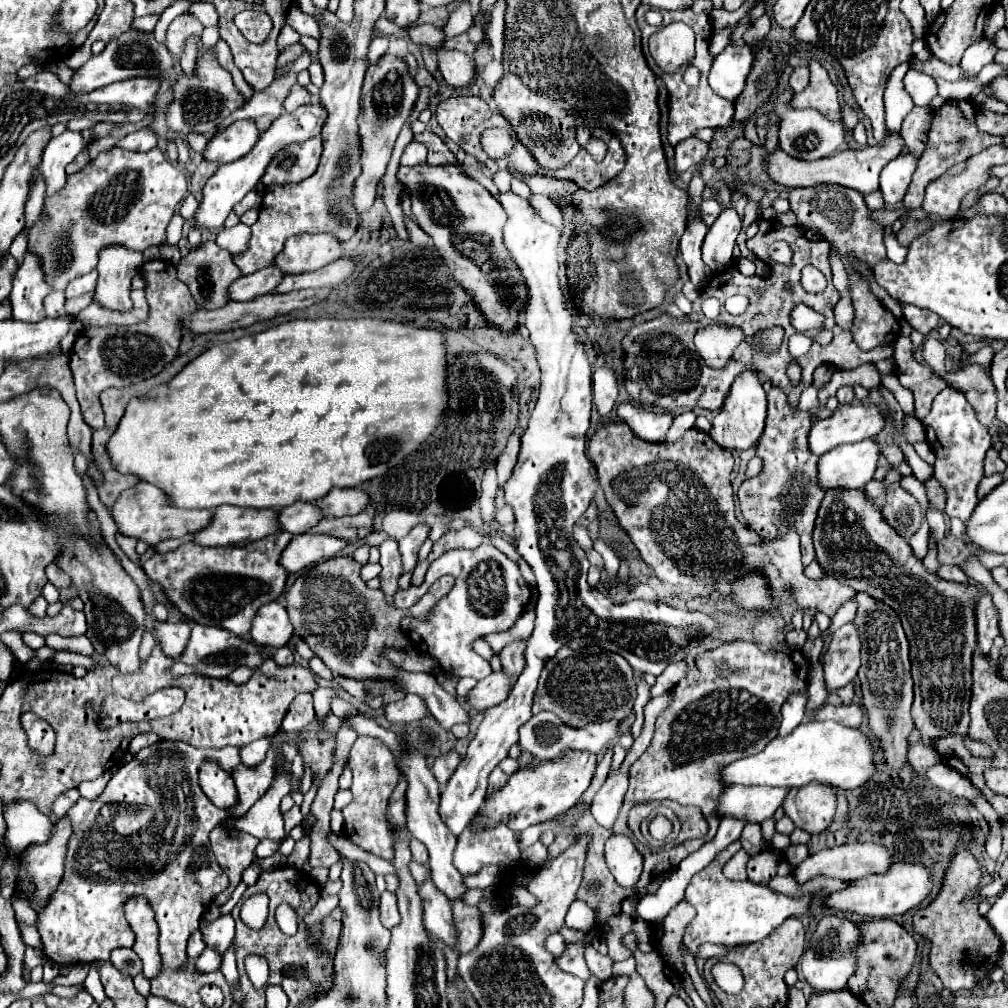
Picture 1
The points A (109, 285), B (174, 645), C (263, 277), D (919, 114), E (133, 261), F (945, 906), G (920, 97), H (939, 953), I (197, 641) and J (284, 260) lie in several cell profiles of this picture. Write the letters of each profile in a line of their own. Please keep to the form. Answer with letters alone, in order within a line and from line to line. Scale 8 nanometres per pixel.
A E
B
C
D
F H
G
I
J

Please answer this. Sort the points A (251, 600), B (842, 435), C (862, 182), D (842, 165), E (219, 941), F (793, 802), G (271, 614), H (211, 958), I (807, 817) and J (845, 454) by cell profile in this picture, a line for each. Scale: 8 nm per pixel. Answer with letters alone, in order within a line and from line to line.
A
B
C D
E
F I
G
H
J

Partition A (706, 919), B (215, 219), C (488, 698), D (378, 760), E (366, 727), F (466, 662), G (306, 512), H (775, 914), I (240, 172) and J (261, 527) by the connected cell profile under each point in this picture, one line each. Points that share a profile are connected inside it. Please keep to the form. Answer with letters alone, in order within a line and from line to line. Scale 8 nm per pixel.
A H
B I
C
D
E
F
G
J

